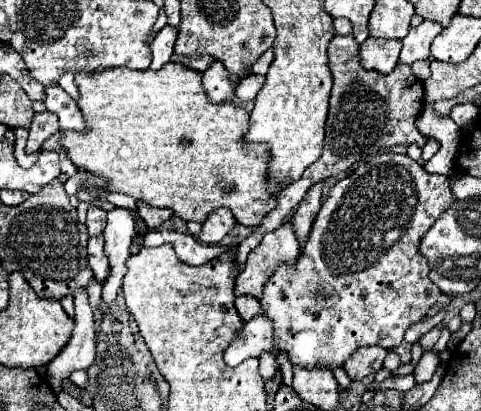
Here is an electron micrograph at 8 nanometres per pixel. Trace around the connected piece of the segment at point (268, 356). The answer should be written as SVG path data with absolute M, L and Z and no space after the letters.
M262 352L260 354L260 374L262 374L262 378L264 380L268 380L268 378L272 378L272 376L276 376L276 362L274 362L274 356L272 356L272 352Z

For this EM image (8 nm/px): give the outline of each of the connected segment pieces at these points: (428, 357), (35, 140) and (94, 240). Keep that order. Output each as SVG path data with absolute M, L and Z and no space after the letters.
M434 348L426 350L426 352L422 354L422 358L420 358L420 362L418 362L418 366L416 366L416 370L414 370L416 384L422 384L422 382L430 380L438 364L440 364L440 360L438 360L438 352L436 352Z
M52 112L36 114L34 120L32 120L32 126L30 126L30 136L28 136L28 142L26 142L26 152L28 154L38 152L42 142L46 138L50 138L52 134L56 134L58 130L60 130L60 126L58 126L56 114L52 114Z
M92 236L88 240L88 264L96 274L96 280L102 284L108 276L108 260L104 256L104 240L102 236Z

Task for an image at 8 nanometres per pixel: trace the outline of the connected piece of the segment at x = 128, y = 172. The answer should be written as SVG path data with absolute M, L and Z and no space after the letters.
M172 62L162 66L160 70L128 70L128 68L120 66L120 68L108 68L104 72L94 72L92 76L88 76L86 72L76 72L74 80L76 80L76 86L78 86L78 92L80 92L78 106L82 110L84 122L88 124L88 132L60 132L62 148L66 150L68 158L78 168L88 168L88 172L96 172L96 176L104 176L104 180L108 180L108 192L128 194L128 196L132 196L136 200L144 200L144 202L148 202L150 206L156 206L156 208L170 208L182 220L194 220L194 222L206 220L206 216L212 210L224 206L224 208L232 210L232 214L236 216L236 220L240 224L254 228L254 226L260 224L260 218L264 214L268 214L276 206L276 198L272 194L268 194L268 190L266 190L266 180L268 180L266 178L266 164L270 160L268 148L264 144L244 144L242 142L242 136L248 132L250 114L244 108L238 108L238 106L234 106L230 102L212 104L204 94L200 78L202 78L200 72L190 70L190 68L186 68L182 64L172 64Z

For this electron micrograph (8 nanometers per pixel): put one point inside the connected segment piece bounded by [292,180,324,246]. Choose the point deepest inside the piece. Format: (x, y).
(304, 216)

